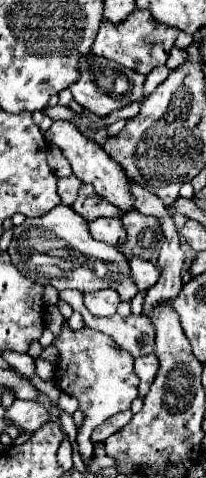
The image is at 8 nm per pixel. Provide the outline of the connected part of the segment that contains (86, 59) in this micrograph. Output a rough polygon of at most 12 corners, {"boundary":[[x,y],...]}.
{"boundary":[[88,53],[74,101],[96,115],[142,99],[144,75]]}

